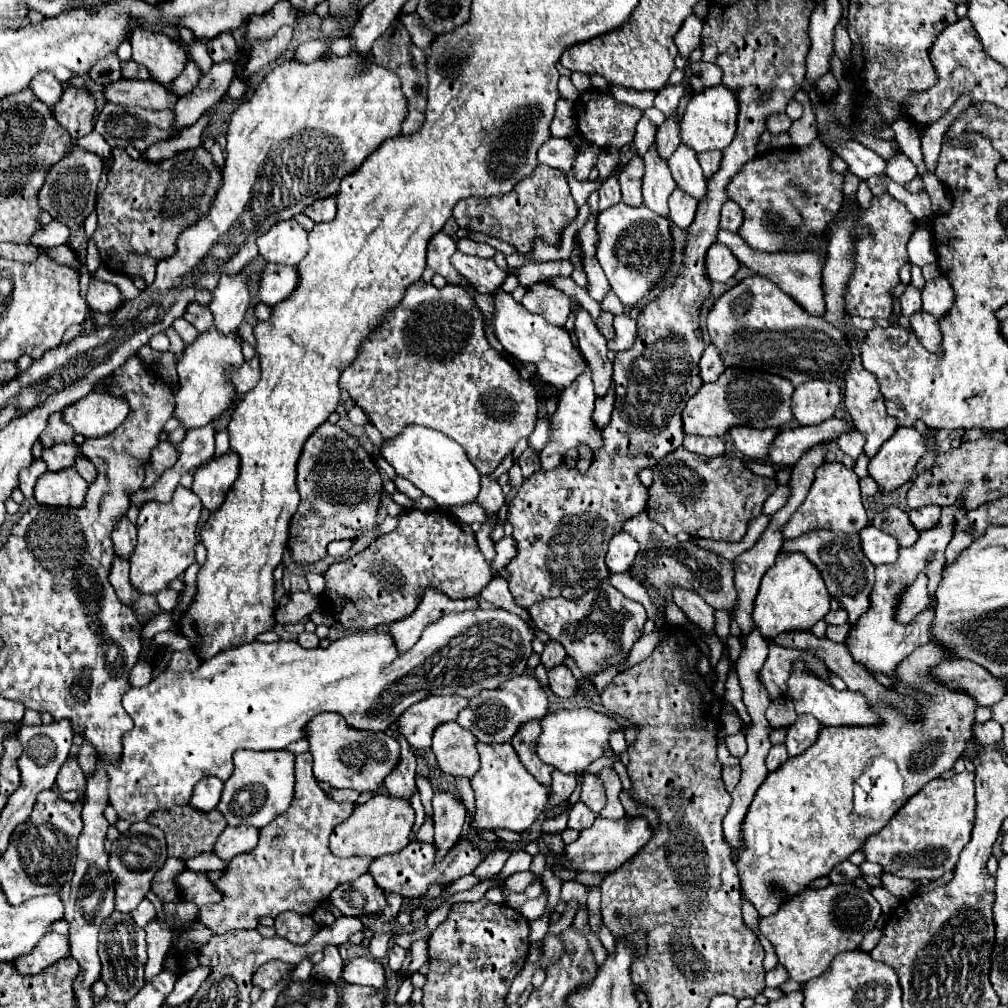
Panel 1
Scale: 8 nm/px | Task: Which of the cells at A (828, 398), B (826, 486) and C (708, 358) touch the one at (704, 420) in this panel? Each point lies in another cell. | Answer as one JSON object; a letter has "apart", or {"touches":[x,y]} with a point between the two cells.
{"A":{"touches":[790,402]},"B":"apart","C":{"touches":[716,379]}}

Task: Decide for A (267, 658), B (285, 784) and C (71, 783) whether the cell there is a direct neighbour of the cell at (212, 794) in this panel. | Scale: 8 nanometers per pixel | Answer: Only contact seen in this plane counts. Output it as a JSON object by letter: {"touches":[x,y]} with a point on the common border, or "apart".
{"A":{"touches":[200,782]},"B":{"touches":[220,795]},"C":"apart"}

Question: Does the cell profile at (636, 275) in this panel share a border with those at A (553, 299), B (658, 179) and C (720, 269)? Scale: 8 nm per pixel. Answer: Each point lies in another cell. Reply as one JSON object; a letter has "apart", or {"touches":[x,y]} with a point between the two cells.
{"A":"apart","B":{"touches":[654,211]},"C":"apart"}

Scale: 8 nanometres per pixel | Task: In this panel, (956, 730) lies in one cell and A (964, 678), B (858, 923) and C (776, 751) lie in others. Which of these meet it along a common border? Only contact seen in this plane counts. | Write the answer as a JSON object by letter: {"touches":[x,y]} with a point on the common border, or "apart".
{"A":{"touches":[947,686]},"B":{"touches":[781,902]},"C":{"touches":[781,765]}}

